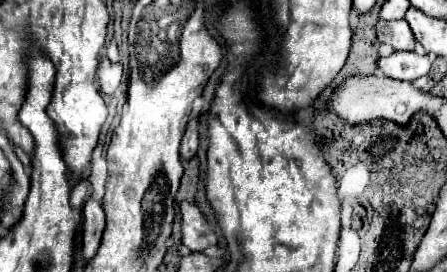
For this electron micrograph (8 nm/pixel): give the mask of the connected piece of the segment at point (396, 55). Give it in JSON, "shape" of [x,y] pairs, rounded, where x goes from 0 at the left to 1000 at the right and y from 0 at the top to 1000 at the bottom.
{"shape":[[[879,191],[866,213],[848,213],[843,250],[852,250],[866,287],[919,301],[951,279],[964,243],[960,206],[937,206],[933,191]]]}

